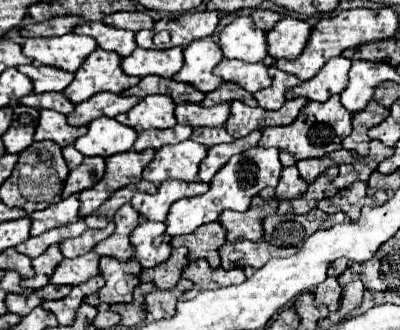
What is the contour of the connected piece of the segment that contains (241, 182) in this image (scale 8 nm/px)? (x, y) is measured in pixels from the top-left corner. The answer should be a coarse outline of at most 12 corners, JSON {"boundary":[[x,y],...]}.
{"boundary":[[276,148],[232,156],[210,190],[170,206],[168,236],[216,222],[224,210],[246,212],[278,184]]}

